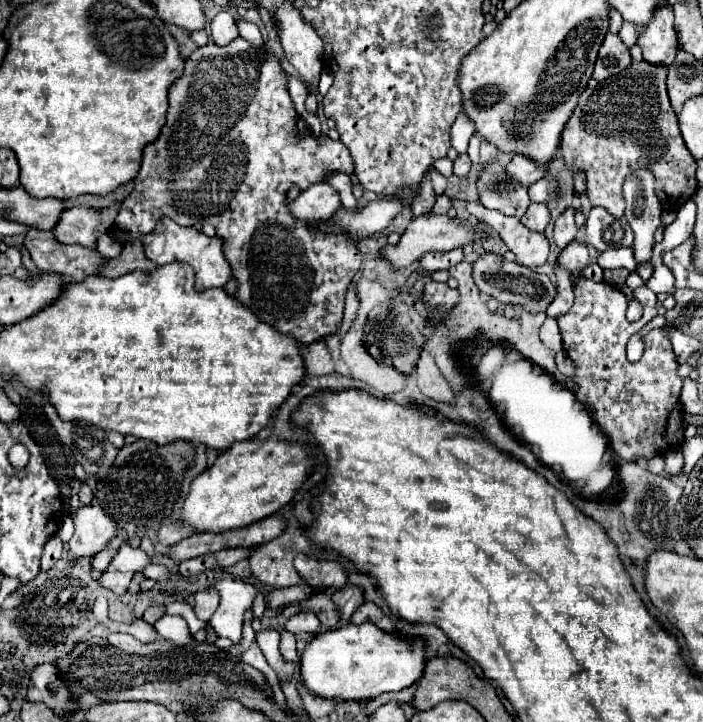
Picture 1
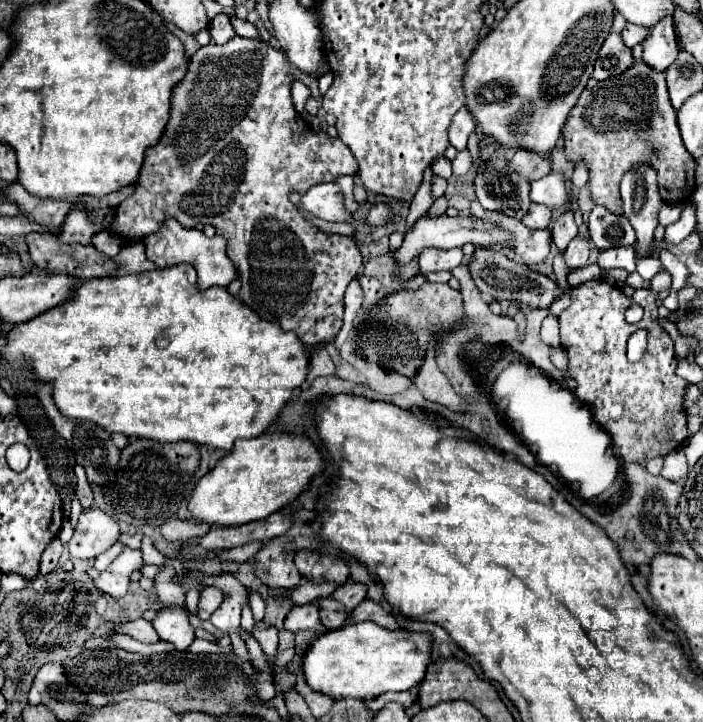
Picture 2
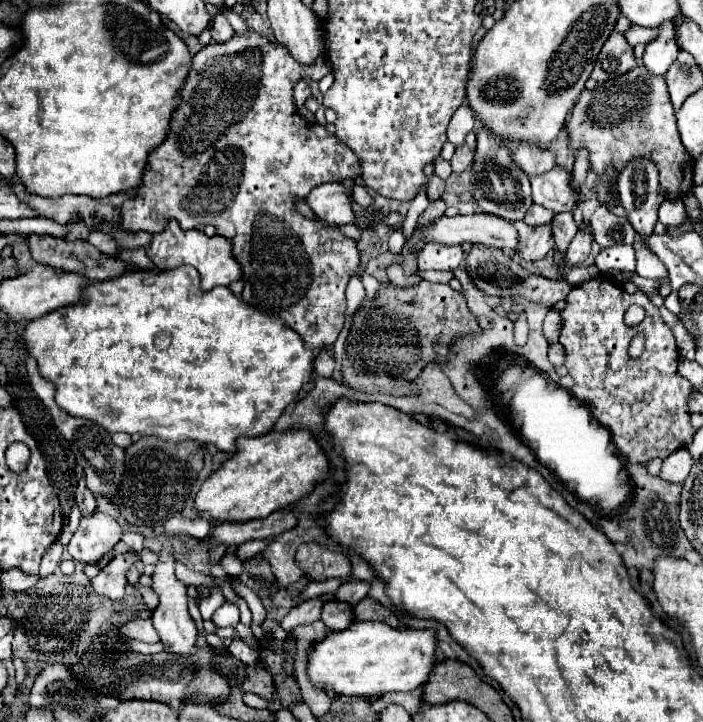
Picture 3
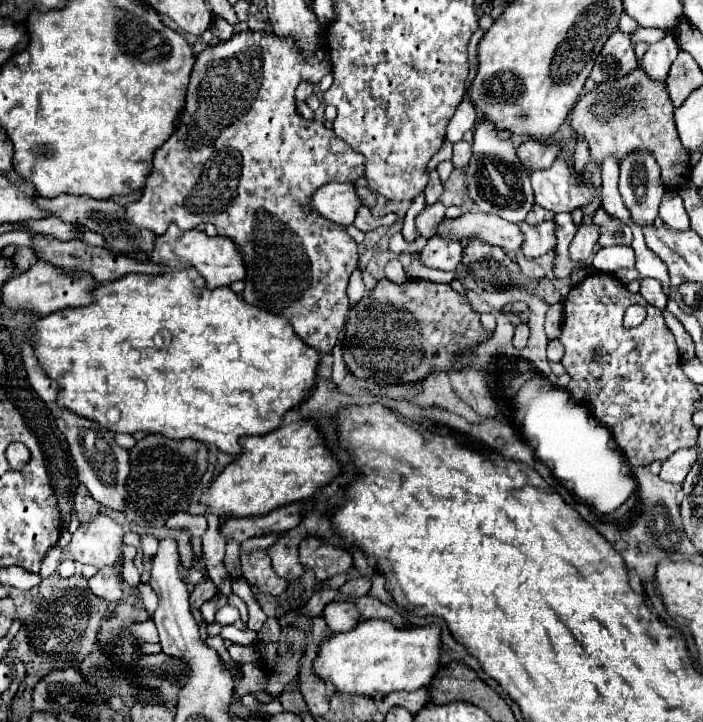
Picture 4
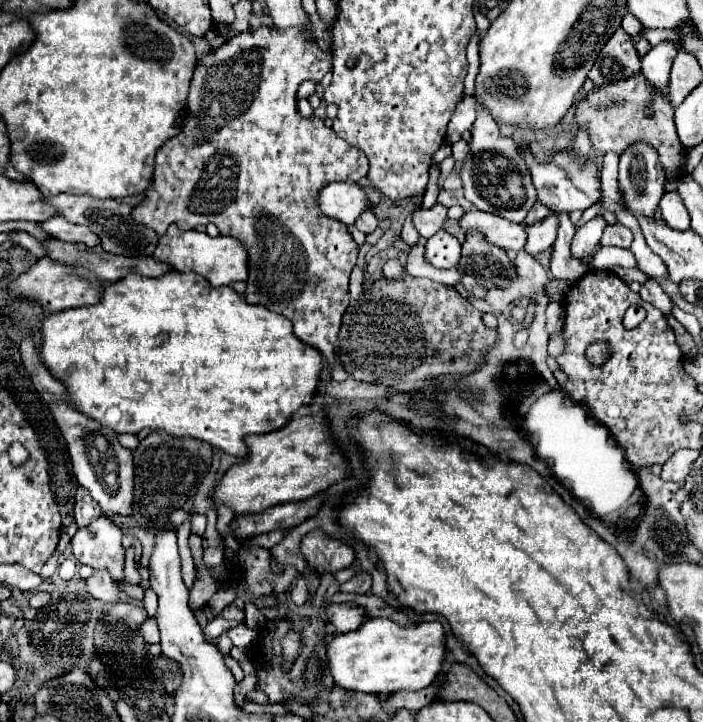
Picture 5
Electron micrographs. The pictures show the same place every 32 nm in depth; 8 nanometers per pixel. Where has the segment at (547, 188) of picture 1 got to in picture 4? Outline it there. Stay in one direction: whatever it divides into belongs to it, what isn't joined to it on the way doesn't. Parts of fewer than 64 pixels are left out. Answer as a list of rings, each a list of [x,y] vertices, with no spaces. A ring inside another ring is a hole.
[[[556,158],[550,168],[532,170],[532,188],[536,192],[536,204],[552,212],[572,212],[584,208],[596,196],[590,180],[574,170],[564,158]]]

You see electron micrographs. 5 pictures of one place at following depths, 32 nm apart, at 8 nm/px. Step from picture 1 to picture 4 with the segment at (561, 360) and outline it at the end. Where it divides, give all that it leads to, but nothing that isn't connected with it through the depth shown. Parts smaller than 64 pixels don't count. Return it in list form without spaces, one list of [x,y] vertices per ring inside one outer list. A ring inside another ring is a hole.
[[[556,338],[556,340],[550,340],[548,342],[548,360],[552,362],[560,362],[560,358],[564,356],[564,346],[562,342]]]

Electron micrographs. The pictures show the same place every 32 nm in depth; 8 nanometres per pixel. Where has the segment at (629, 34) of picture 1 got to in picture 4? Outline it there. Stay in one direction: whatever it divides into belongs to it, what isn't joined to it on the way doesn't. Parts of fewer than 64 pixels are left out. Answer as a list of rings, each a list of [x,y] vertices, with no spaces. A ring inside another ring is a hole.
[[[638,28],[634,34],[630,34],[630,40],[632,40],[632,44],[636,44],[636,42],[648,42],[648,44],[654,44],[654,42],[658,42],[660,38],[664,38],[666,34],[660,34],[660,30],[650,30],[650,28]]]

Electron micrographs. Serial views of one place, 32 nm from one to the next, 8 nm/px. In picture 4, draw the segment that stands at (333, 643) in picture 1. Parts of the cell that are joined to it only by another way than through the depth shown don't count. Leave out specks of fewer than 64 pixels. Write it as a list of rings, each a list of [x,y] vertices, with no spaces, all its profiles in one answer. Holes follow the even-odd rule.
[[[362,620],[354,630],[332,634],[322,642],[314,660],[314,672],[322,680],[332,680],[340,692],[356,692],[382,698],[398,690],[426,688],[440,668],[440,626],[398,628],[388,620]]]

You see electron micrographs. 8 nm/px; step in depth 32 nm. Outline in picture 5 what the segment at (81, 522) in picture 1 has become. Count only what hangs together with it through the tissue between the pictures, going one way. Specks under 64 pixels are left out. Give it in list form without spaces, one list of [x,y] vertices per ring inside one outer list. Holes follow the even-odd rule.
[[[100,516],[88,528],[78,530],[72,538],[72,556],[86,566],[96,570],[106,568],[114,582],[124,586],[124,592],[134,598],[144,598],[144,588],[138,584],[128,584],[124,578],[124,548],[122,532],[106,518]]]

